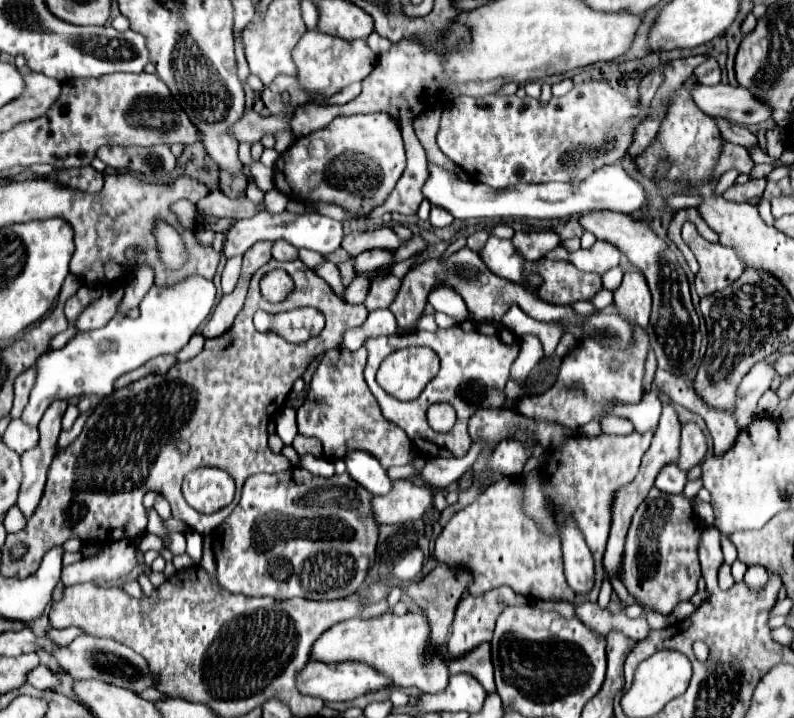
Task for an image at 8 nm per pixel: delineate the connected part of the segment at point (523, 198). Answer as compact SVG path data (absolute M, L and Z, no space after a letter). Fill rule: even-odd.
M429 162L429 178L423 186L423 196L439 208L445 208L457 220L469 218L565 218L571 214L581 214L589 210L617 210L617 212L637 212L651 200L645 186L631 178L619 164L603 166L585 180L575 182L549 182L549 184L515 184L503 190L495 190L481 182L459 180L453 172Z

